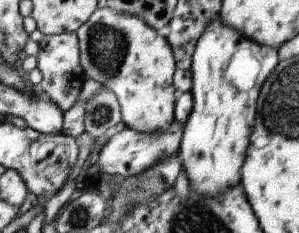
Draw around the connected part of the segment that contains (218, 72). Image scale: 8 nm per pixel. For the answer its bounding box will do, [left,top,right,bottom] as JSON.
[177,16,278,197]

